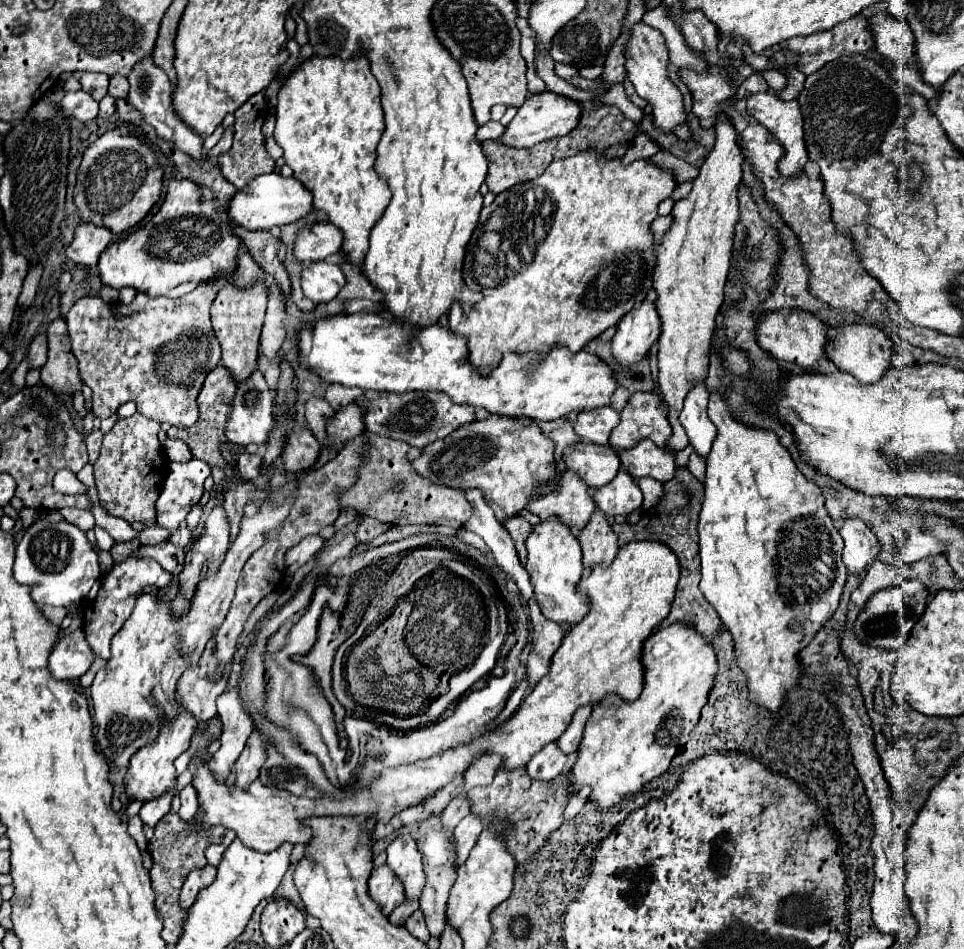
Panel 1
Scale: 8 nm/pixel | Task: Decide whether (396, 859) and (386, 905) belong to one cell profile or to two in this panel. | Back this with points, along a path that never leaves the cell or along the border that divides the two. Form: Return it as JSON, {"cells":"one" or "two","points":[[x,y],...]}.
{"cells":"two","points":[[386,864],[394,871],[394,874],[396,874],[396,876],[399,879],[401,879],[402,886],[404,886],[405,888],[406,900]]}

